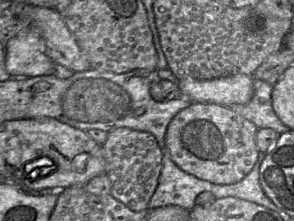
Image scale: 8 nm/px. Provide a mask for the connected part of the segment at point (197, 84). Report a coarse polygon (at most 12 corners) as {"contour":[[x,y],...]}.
{"contour":[[253,75],[177,85],[192,102],[230,106],[254,95]]}

